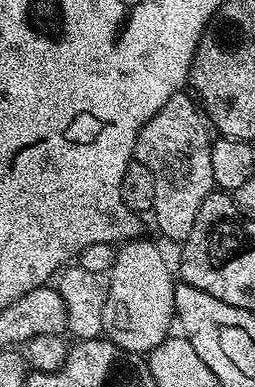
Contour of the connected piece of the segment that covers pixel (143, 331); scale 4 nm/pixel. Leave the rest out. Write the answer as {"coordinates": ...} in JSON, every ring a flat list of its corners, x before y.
{"coordinates":[[133,239,123,242,116,253,116,262,110,268,106,308,102,311,103,336,122,347,127,353,147,355,170,336,176,308,174,291,177,282,168,270,164,253,152,241]]}

